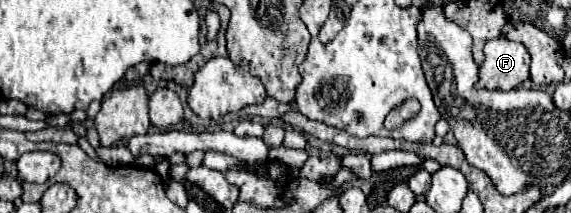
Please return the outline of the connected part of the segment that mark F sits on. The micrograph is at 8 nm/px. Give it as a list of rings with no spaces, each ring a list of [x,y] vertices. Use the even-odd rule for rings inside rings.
[[[505,37],[485,43],[485,61],[479,67],[477,87],[511,91],[529,79],[529,53],[525,45]]]

